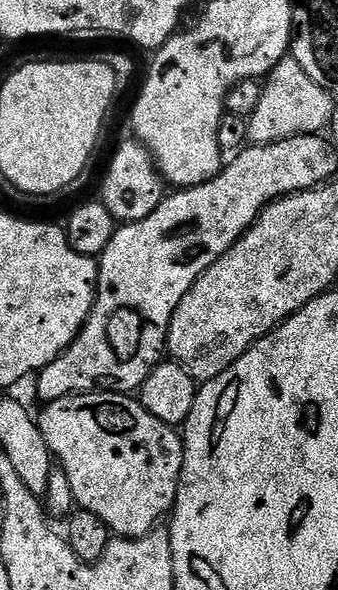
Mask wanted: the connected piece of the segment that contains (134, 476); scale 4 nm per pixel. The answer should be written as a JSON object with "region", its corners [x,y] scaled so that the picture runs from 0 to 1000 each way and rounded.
{"region":[[[231,666],[225,673],[189,673],[172,680],[148,680],[130,688],[133,693],[109,707],[109,722],[121,725],[127,744],[139,751],[148,768],[157,769],[166,786],[192,800],[198,814],[210,817],[216,847],[237,861],[269,866],[269,873],[293,873],[305,886],[322,895],[325,905],[358,914],[391,914],[396,910],[429,910],[453,902],[509,871],[512,856],[524,849],[524,820],[536,817],[536,793],[547,776],[547,758],[541,741],[509,720],[488,720],[459,703],[447,703],[417,688],[414,678],[364,666]]]}

